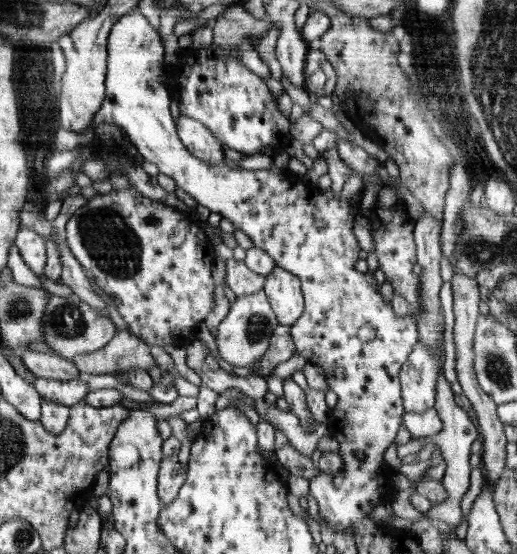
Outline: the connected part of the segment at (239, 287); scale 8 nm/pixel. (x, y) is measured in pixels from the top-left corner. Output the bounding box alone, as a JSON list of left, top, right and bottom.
[223,260,265,298]

